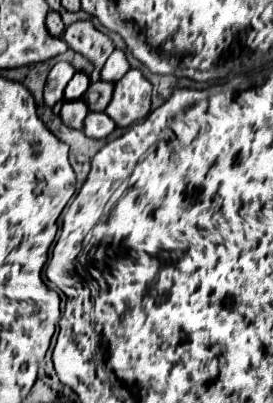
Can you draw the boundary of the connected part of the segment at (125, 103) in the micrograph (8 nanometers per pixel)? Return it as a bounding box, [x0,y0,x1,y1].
[106,69,152,127]

